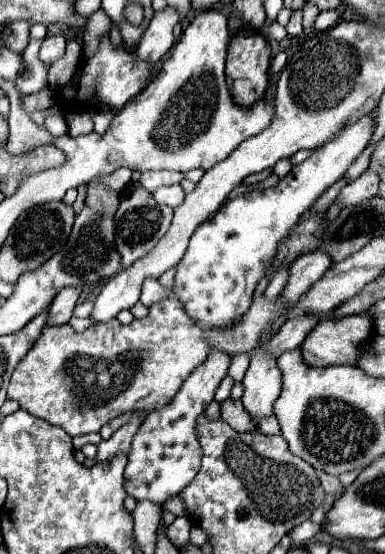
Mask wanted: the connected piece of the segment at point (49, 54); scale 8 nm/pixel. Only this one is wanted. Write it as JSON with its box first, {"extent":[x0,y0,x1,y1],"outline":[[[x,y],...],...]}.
{"extent":[39,34,67,66],"outline":[[[57,34],[57,36],[47,36],[43,46],[41,46],[41,52],[39,52],[39,58],[49,66],[51,62],[59,60],[63,54],[65,54],[65,46],[67,46],[67,40],[65,36]]]}

